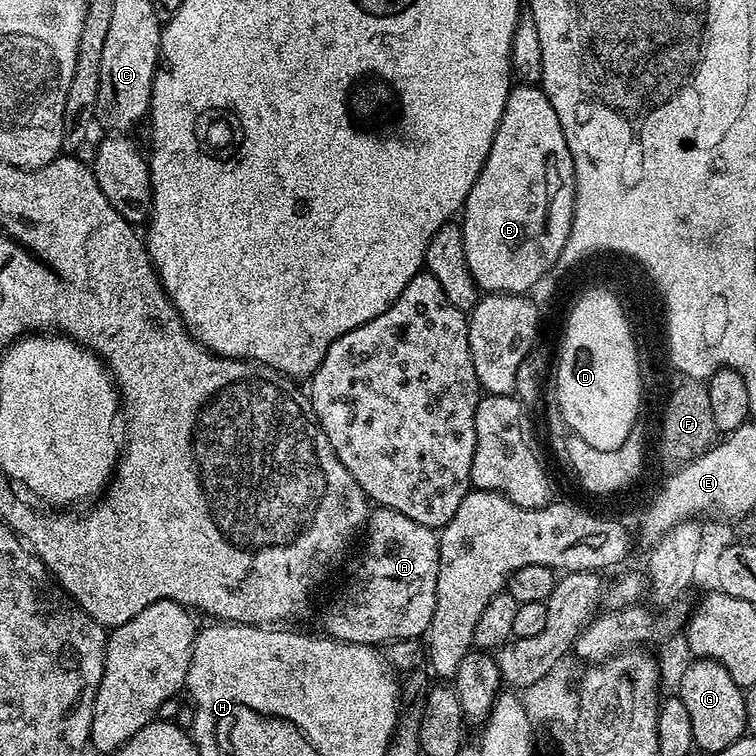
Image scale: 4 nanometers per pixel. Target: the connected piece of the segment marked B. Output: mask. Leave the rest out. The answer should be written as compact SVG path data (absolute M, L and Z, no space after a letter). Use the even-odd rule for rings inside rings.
M517 83L506 98L506 106L502 110L502 118L498 122L498 130L494 134L494 142L490 146L490 154L486 158L462 209L466 266L470 266L470 274L481 293L491 294L504 288L529 288L532 285L532 280L538 279L540 272L545 272L548 264L552 264L552 260L556 260L556 252L560 252L560 247L566 246L566 238L570 238L570 226L576 219L575 201L574 162L570 154L570 146L566 146L566 134L562 134L562 122L558 122L558 113L554 111L554 106L550 106L550 98L546 98L543 88L535 84Z

